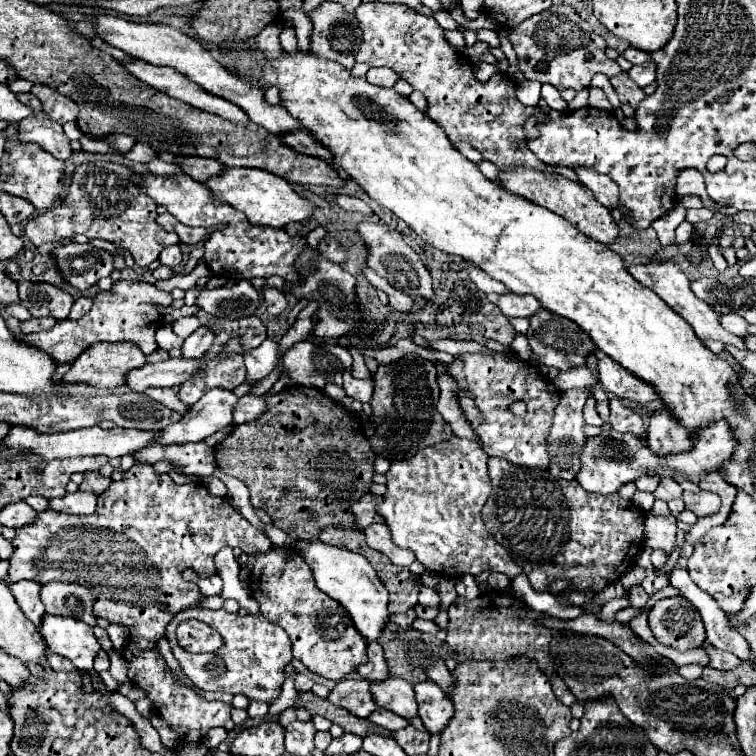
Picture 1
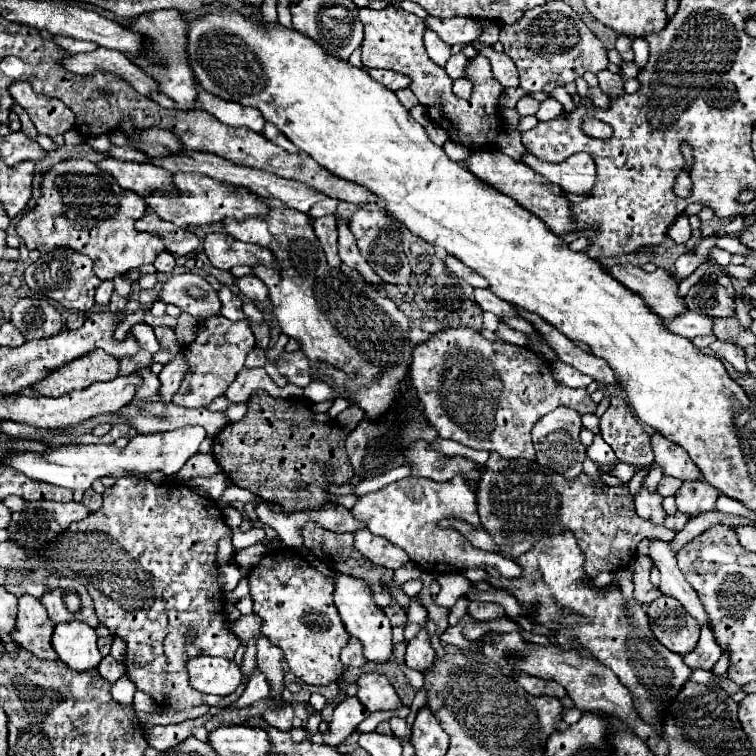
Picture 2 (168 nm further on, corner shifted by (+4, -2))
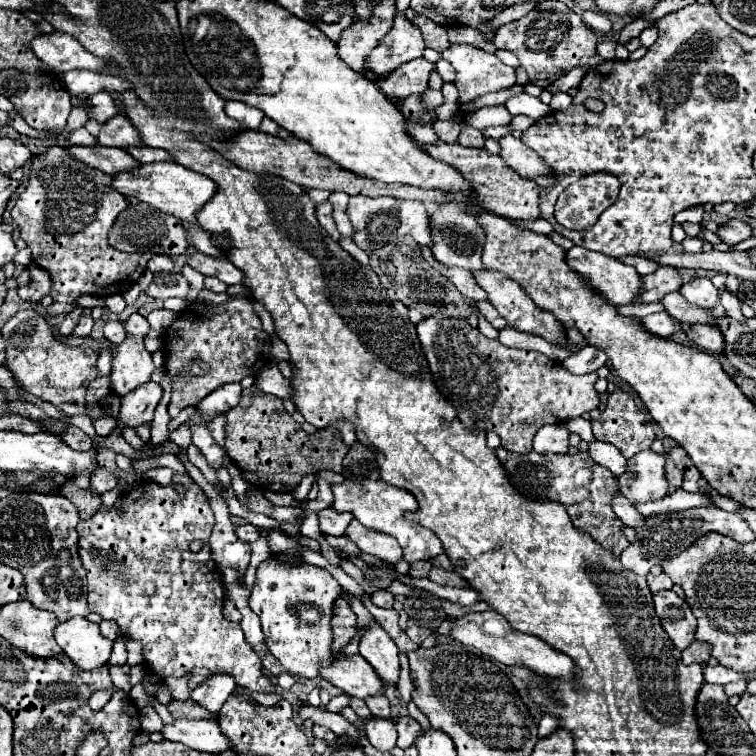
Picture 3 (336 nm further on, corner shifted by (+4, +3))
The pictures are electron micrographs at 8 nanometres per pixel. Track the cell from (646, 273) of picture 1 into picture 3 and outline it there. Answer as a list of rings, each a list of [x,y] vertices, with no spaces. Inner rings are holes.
[[[574,245],[566,251],[566,263],[612,305],[632,303],[640,295],[642,277],[634,267],[618,259],[608,259],[598,251],[584,251],[584,247]]]

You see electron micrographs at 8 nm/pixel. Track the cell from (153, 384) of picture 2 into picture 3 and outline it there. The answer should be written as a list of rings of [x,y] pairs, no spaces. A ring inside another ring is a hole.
[[[132,313],[124,327],[128,331],[128,339],[116,345],[112,351],[112,371],[110,371],[110,389],[116,395],[126,395],[150,381],[150,373],[154,371],[152,357],[144,347],[144,337],[150,331],[146,317],[140,313]]]

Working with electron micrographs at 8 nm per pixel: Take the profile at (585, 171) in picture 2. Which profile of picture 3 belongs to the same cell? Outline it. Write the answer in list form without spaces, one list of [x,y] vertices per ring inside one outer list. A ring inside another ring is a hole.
[[[504,135],[504,137],[498,139],[498,143],[500,143],[500,153],[498,155],[520,177],[536,179],[536,177],[548,177],[550,175],[548,167],[544,167],[546,163],[538,155],[534,155],[534,151],[528,149],[514,135]]]

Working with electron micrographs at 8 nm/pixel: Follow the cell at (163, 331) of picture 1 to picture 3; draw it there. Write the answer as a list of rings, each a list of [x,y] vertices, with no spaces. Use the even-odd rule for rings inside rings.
[[[106,321],[104,325],[104,339],[110,343],[122,343],[126,339],[124,321]]]

